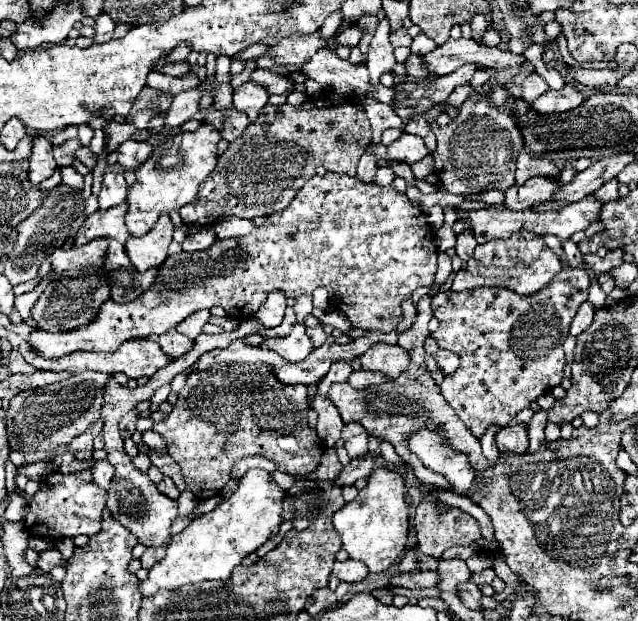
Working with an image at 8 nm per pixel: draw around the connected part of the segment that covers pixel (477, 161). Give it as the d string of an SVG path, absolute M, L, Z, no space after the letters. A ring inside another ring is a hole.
M475 94L473 98L465 100L461 104L459 110L459 118L451 120L447 126L437 126L435 122L431 122L431 130L437 136L437 150L431 154L435 160L435 172L439 176L439 180L445 184L445 188L449 192L463 192L463 194L479 194L479 192L487 192L487 190L501 190L505 192L507 188L511 188L515 184L515 158L519 156L519 152L523 150L523 136L513 120L513 98L509 98L509 102L501 108L491 106L489 102L489 94Z

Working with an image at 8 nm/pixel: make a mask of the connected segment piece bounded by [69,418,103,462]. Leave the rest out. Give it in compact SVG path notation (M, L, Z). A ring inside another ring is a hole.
M99 418L93 428L85 430L81 436L73 438L73 442L69 444L69 450L75 454L77 460L85 462L85 460L91 460L91 450L93 450L93 438L97 434L101 434L101 426L103 426L103 418Z

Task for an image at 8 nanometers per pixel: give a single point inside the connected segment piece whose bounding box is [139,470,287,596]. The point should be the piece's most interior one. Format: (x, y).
(210, 547)

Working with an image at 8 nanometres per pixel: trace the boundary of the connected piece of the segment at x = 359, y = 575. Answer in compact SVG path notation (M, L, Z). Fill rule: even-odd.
M349 558L349 560L345 560L345 562L335 562L333 574L335 574L341 582L353 584L353 582L361 582L361 580L369 574L369 570L367 570L367 566L363 566L363 562L355 562L355 560Z

